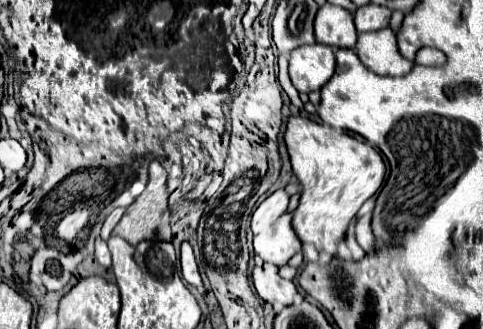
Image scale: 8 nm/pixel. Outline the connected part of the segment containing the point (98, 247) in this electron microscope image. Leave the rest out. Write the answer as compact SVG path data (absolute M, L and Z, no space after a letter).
M101 238L95 240L95 258L101 266L109 268L111 266L111 254L109 254L109 248L107 248L107 242L103 242Z

